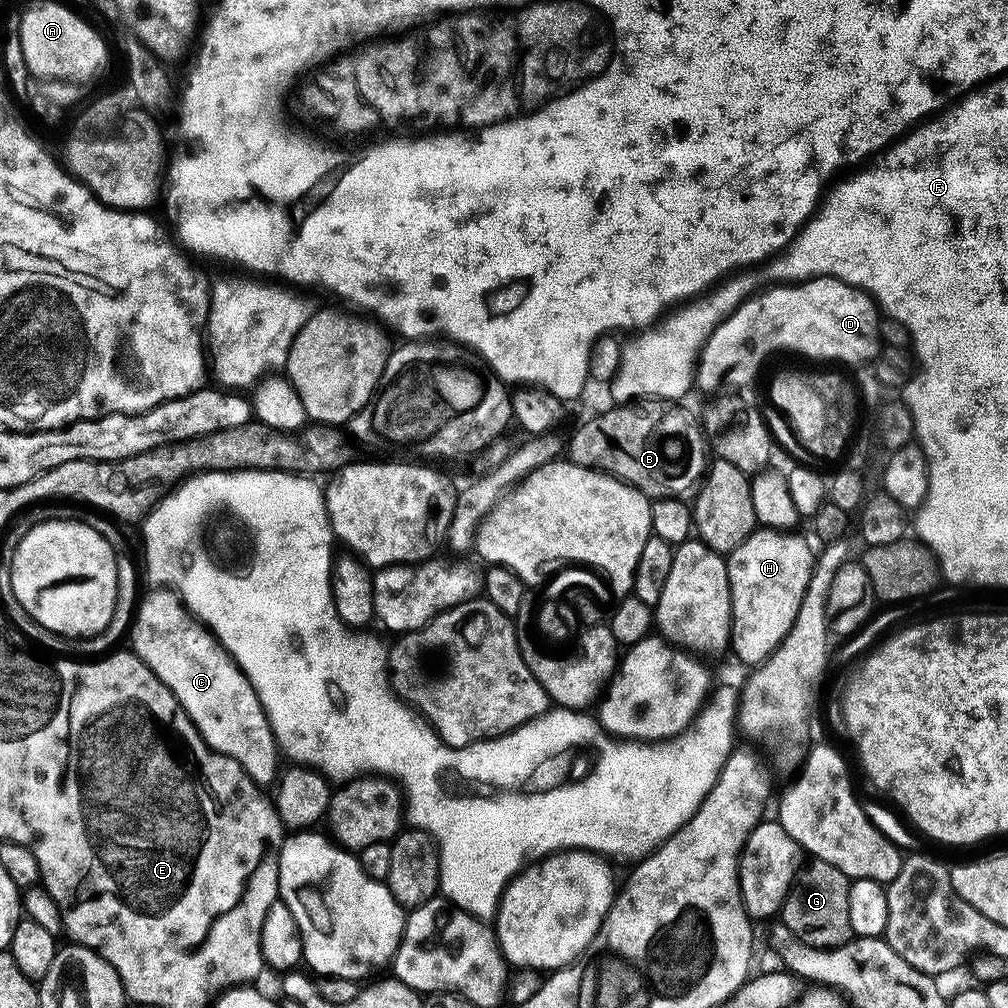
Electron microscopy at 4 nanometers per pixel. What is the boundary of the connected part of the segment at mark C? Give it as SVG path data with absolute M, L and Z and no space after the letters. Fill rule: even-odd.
M152 590L148 597L139 601L130 625L130 640L132 636L131 651L150 670L154 670L162 683L178 698L178 702L186 710L186 714L200 731L200 737L216 752L234 758L250 774L254 783L268 786L278 776L276 772L276 756L278 757L278 741L272 733L262 702L256 693L256 686L251 684L248 676L232 659L232 655L220 645L220 641L184 607L175 590Z

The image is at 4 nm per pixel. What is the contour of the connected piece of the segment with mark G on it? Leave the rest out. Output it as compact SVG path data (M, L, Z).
M809 859L796 873L792 888L780 909L779 919L802 942L815 948L837 948L853 939L850 926L850 877L830 862Z

